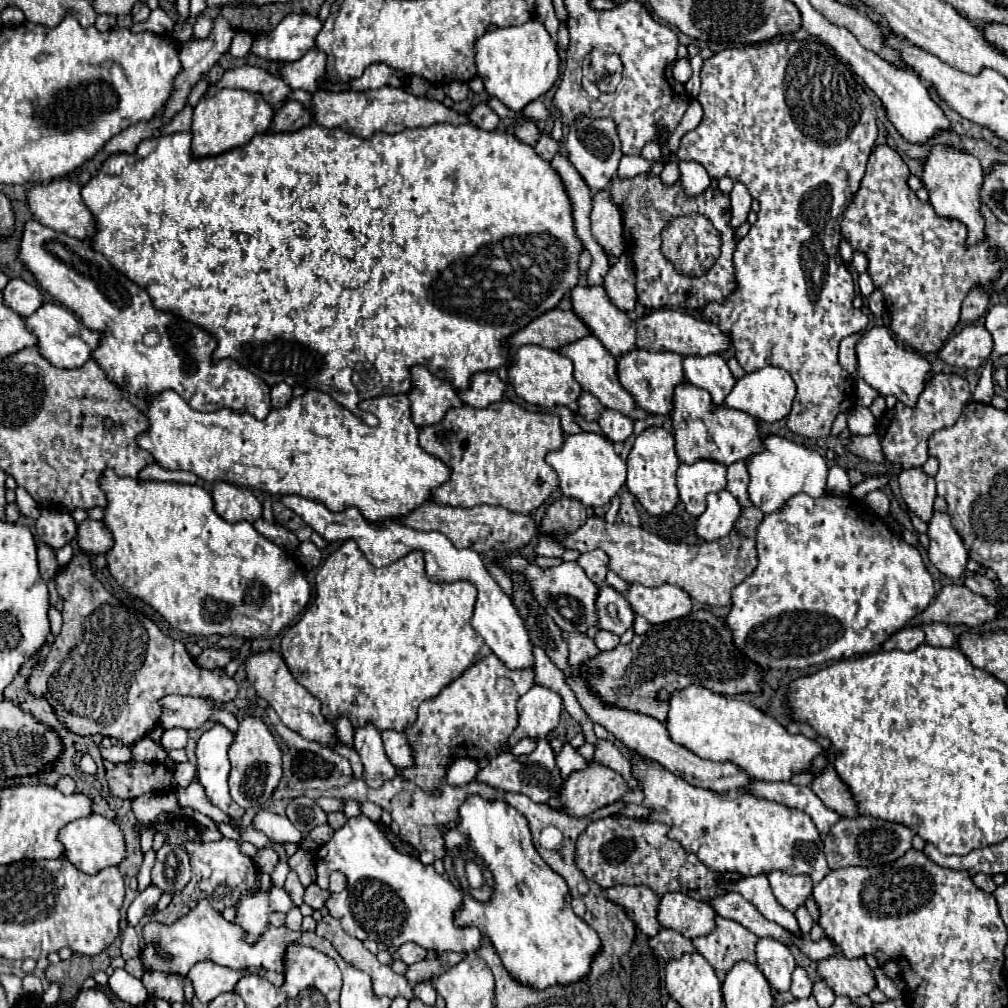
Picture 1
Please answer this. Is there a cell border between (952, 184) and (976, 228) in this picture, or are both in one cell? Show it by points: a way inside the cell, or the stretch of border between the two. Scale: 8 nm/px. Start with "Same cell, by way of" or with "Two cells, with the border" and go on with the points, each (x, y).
Same cell, by way of (958, 205)

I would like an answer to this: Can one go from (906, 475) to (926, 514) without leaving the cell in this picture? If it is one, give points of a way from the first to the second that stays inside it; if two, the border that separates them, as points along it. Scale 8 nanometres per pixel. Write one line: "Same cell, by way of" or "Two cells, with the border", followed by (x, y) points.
Same cell, by way of (921, 500)

